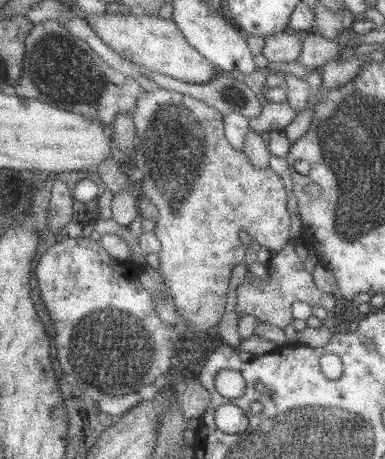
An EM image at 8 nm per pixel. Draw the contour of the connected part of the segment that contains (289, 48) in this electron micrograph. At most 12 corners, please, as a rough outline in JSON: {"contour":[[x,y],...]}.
{"contour":[[284,30],[266,36],[261,50],[268,63],[297,60],[298,39],[310,31]]}

